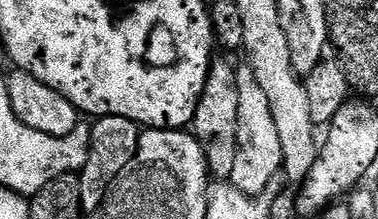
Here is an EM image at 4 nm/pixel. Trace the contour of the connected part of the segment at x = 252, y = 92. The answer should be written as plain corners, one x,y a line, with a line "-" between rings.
249,67
238,70
237,91
237,163
233,163
229,184
246,197
256,198
267,191
265,189
275,176
280,176
283,167
281,139
277,136
277,125
273,123
273,111
269,111
269,99
265,99
265,91
261,91
261,83
257,83

